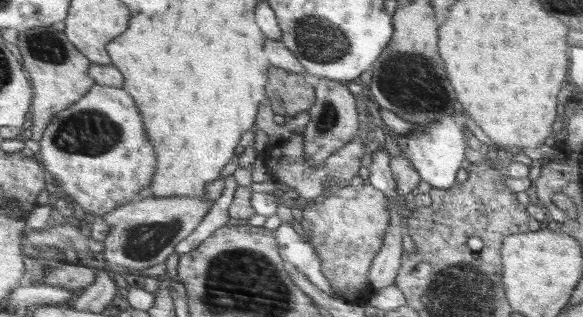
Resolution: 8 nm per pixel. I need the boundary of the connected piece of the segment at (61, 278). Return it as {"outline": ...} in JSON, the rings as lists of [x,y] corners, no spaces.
{"outline":[[[62,263],[54,267],[51,273],[35,283],[53,284],[77,291],[81,287],[92,286],[98,280],[98,271],[85,265]]]}

